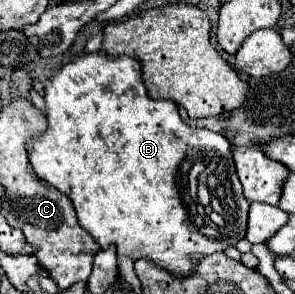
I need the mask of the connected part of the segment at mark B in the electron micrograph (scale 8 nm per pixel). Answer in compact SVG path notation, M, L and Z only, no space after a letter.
M104 51L80 53L70 63L66 63L58 71L54 71L54 75L50 75L48 81L50 83L44 87L44 103L46 103L48 127L38 137L34 137L34 139L30 139L26 143L28 159L30 159L30 163L32 163L38 177L42 177L52 187L56 187L58 191L62 191L64 195L70 197L70 201L76 207L80 227L84 231L88 231L92 235L92 239L102 249L106 249L108 245L114 243L118 247L118 255L126 255L130 259L146 257L146 259L152 259L156 265L170 269L170 273L190 275L192 273L192 263L190 263L192 255L210 255L210 253L216 253L216 251L224 251L226 247L234 247L240 239L244 239L246 221L248 221L248 205L250 203L242 195L242 185L240 185L240 181L236 177L230 143L220 133L214 133L214 131L208 131L208 129L192 129L192 127L188 127L180 119L176 103L166 101L166 99L160 99L160 101L150 99L146 95L146 87L142 83L142 69L140 69L140 63L136 59L132 59L128 55L114 57L114 55L108 55Z

